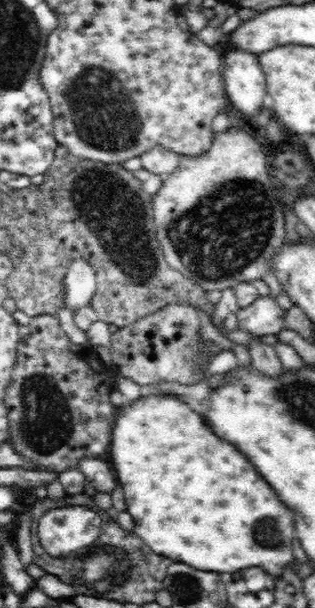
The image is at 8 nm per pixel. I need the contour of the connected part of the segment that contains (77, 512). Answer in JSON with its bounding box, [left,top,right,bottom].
[37,506,103,558]

